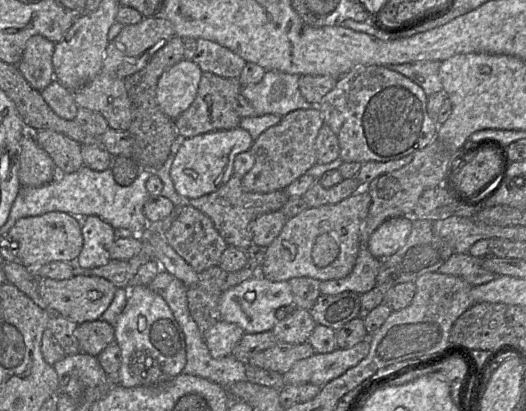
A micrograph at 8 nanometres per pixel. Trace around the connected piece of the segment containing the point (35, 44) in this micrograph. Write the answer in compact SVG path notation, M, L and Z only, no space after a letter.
M41 35L32 36L26 43L20 62L17 64L19 72L36 91L44 90L54 79L52 56L55 43Z

